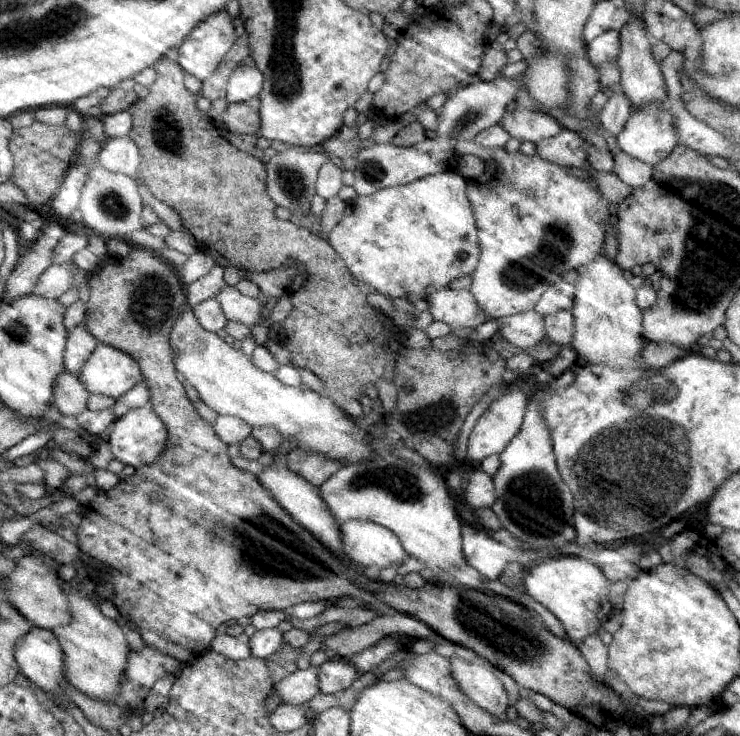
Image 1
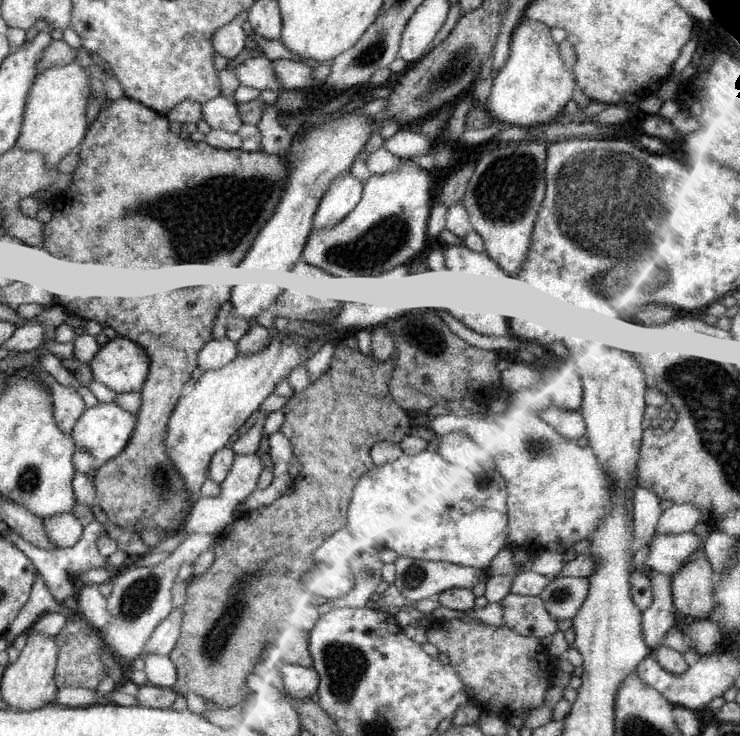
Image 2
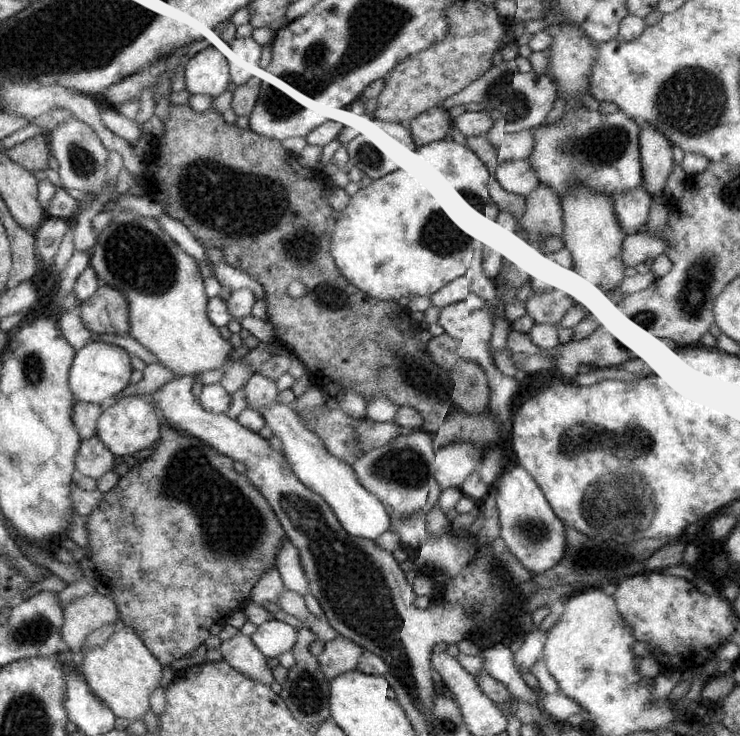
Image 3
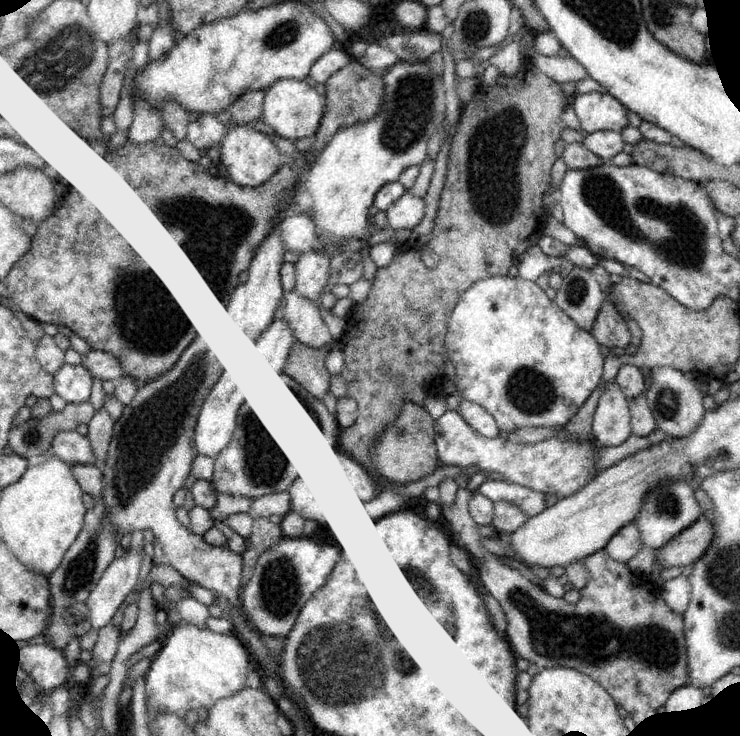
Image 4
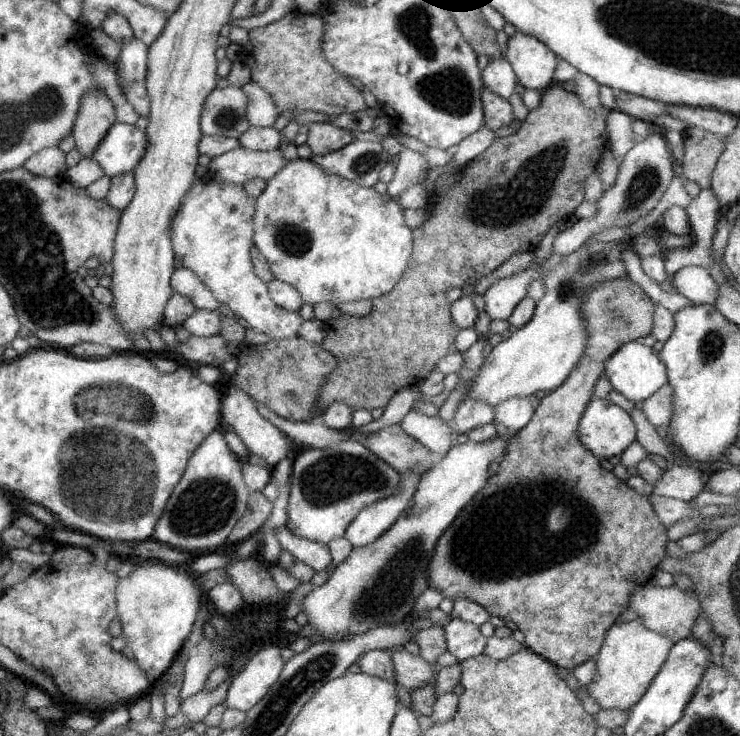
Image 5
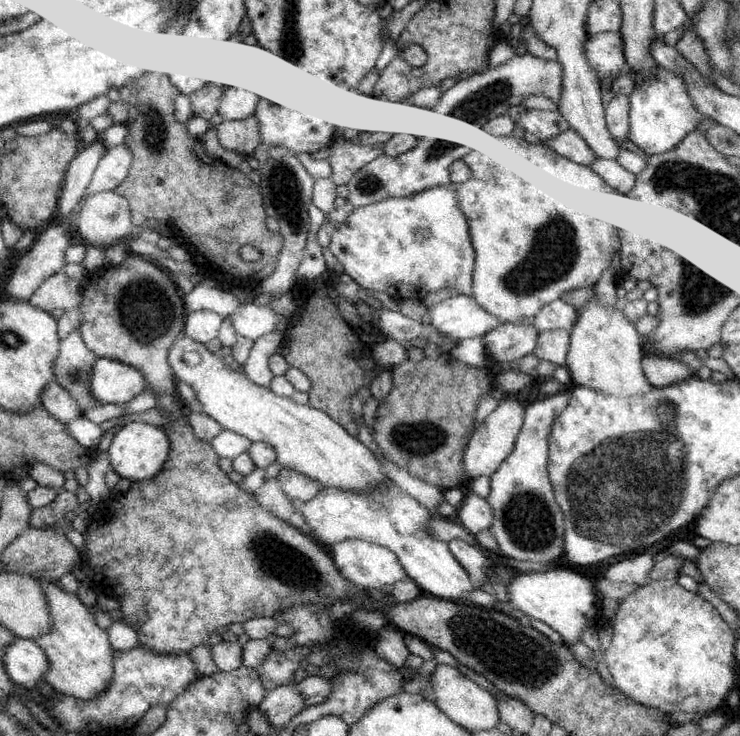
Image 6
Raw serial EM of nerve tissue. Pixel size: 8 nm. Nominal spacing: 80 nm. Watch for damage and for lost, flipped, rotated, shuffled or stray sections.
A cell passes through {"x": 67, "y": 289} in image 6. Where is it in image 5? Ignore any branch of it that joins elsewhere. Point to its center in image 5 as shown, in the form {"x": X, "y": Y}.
{"x": 696, "y": 284}

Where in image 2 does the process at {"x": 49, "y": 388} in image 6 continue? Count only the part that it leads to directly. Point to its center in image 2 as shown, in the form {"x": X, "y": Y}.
{"x": 68, "y": 404}

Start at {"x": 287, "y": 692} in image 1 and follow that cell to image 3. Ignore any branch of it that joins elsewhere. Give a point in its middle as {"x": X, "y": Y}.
{"x": 339, "y": 656}

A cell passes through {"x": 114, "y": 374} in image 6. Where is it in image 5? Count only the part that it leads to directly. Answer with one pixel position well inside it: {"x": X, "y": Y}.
{"x": 636, "y": 372}

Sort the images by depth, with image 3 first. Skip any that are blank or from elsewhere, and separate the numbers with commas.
3, 4, 5, 2, 1, 6

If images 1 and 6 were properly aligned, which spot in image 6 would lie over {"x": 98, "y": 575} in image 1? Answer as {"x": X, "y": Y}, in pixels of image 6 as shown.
{"x": 93, "y": 587}

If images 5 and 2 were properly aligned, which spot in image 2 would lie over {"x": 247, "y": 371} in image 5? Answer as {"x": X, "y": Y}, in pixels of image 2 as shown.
{"x": 483, "y": 369}

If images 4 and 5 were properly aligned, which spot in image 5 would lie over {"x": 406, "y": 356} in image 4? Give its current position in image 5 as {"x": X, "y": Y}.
{"x": 365, "y": 342}

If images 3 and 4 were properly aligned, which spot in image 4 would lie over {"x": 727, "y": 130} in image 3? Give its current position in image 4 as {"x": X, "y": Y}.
{"x": 713, "y": 613}

